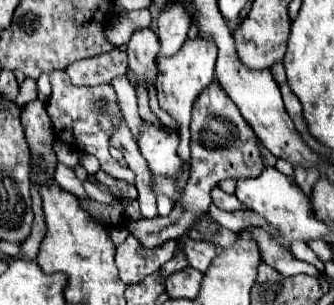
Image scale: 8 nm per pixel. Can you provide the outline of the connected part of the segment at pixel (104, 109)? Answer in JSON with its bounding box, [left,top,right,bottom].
[46,70,136,184]

